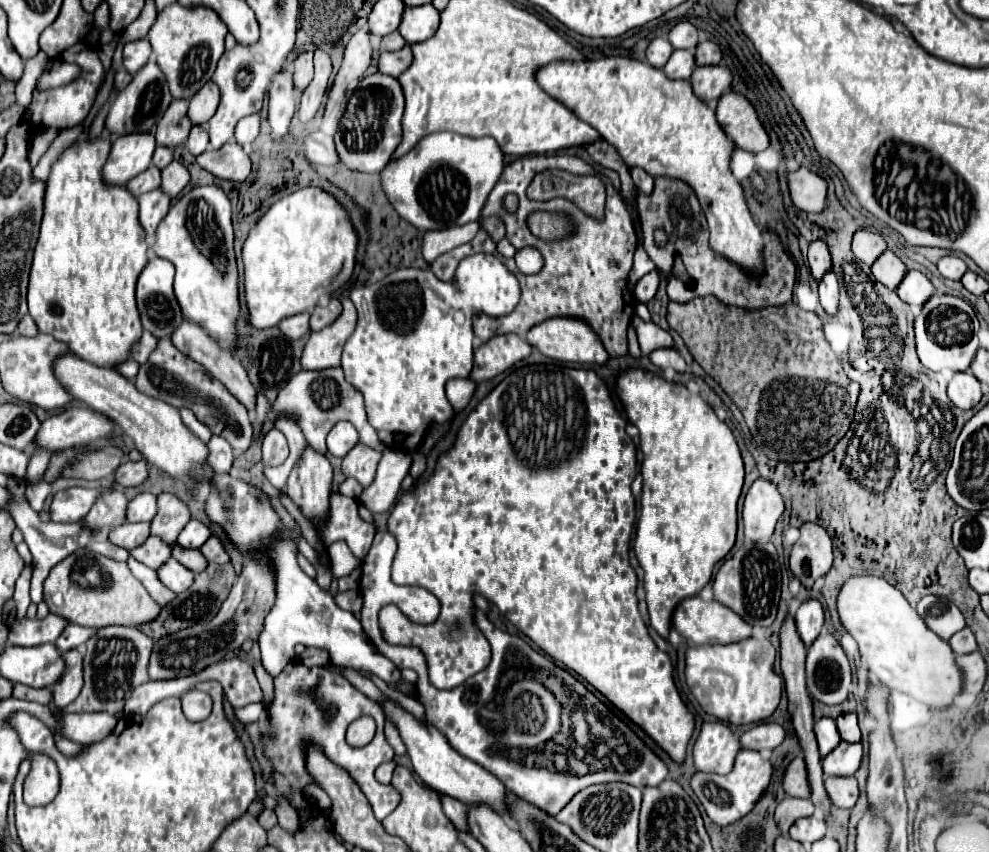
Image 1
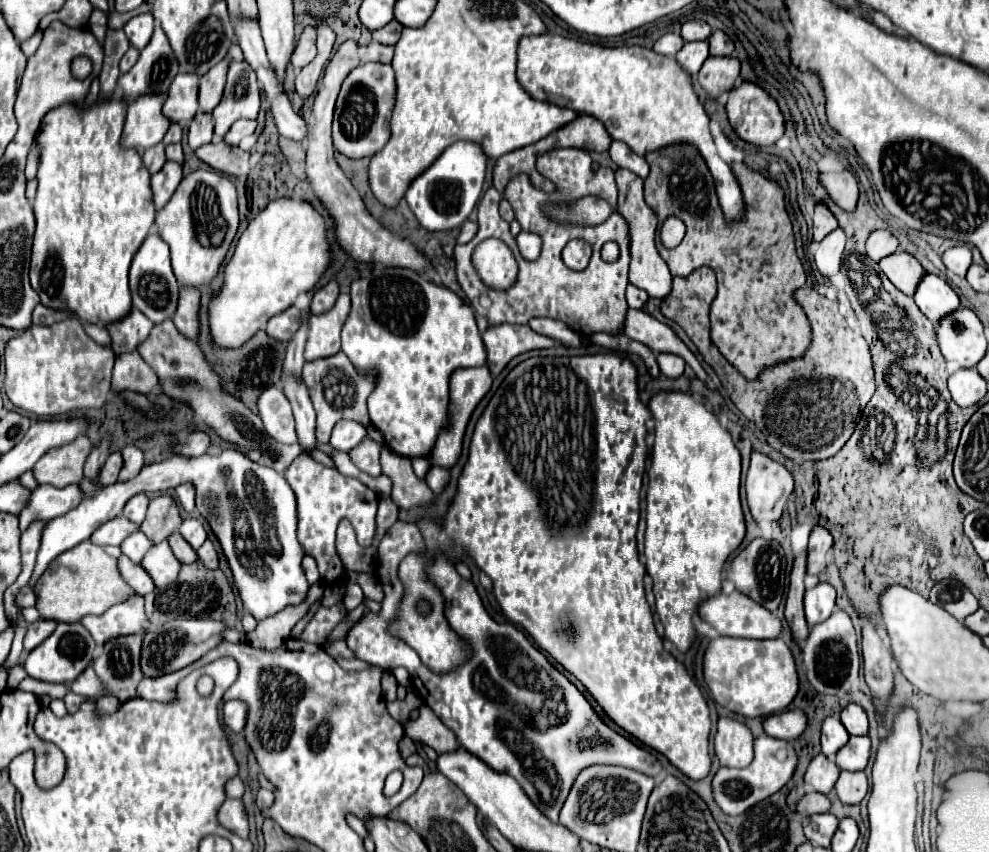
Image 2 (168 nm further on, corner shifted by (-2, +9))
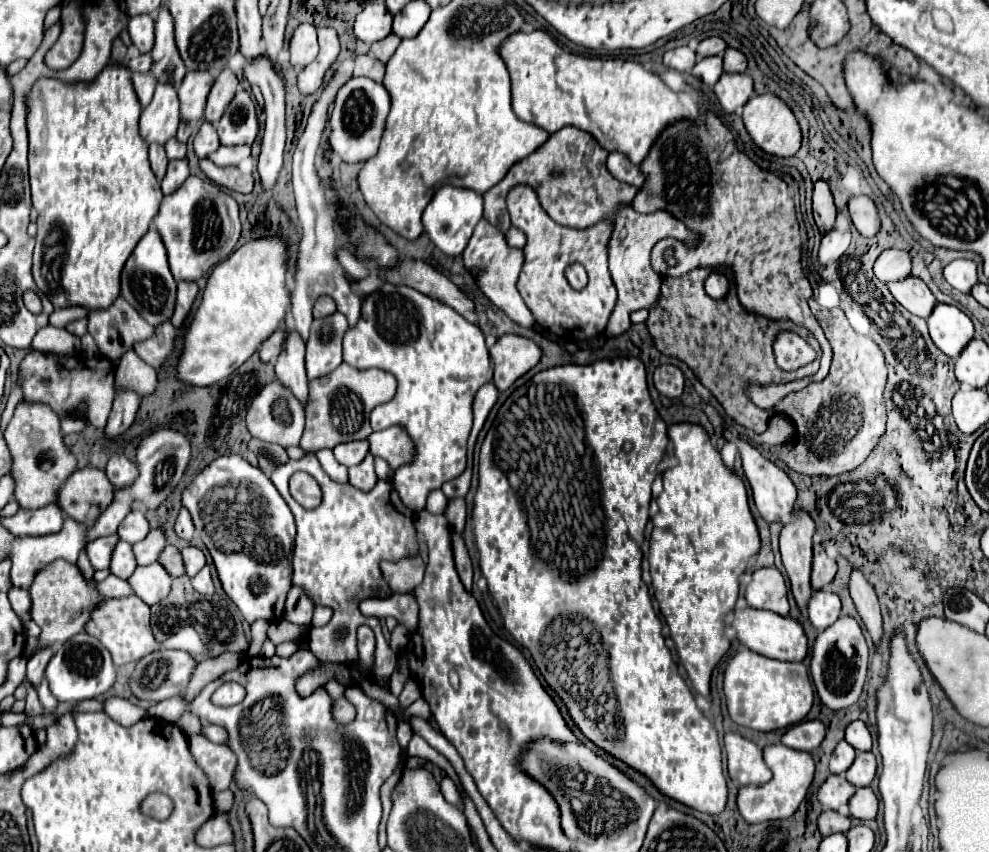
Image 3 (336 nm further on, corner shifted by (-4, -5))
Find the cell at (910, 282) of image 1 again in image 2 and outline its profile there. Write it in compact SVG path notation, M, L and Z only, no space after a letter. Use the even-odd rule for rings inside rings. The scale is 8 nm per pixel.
M926 274L920 280L914 300L932 324L938 324L942 318L950 316L952 312L956 312L960 308L960 298L950 288L950 284L932 274Z

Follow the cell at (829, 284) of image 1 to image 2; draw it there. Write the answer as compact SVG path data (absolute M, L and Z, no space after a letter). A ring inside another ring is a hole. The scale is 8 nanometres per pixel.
M836 228L832 234L828 234L820 244L818 250L814 252L814 260L818 270L822 272L822 276L830 278L834 274L838 274L840 264L842 264L842 252L844 252L844 230Z

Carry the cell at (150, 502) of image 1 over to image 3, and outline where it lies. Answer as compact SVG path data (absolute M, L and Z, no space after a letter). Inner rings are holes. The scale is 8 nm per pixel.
M142 510L130 512L130 514L122 520L122 524L118 526L118 536L120 536L120 540L124 540L124 542L128 542L128 544L136 544L136 542L144 540L148 532L150 532L150 526L148 526L148 520L146 520L146 516L144 516Z

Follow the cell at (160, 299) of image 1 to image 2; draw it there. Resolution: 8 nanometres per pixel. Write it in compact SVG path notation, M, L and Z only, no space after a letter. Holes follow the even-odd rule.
M152 230L146 236L142 246L134 254L128 276L130 276L130 294L132 294L134 308L138 308L142 314L146 314L154 324L172 318L172 314L176 310L176 302L178 302L178 282L176 282L172 266L170 266L170 248L158 236L158 232Z

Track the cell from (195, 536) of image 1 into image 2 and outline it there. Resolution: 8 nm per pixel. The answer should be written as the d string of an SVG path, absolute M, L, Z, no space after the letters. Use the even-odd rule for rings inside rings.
M188 518L188 520L182 522L182 526L180 526L180 534L184 536L184 540L186 540L194 550L200 548L200 546L204 544L204 540L208 538L204 526L202 526L198 520L192 520L192 518Z

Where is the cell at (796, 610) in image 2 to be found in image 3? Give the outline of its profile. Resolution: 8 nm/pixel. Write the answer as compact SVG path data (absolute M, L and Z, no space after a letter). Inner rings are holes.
M800 512L798 520L790 520L780 534L780 554L782 554L782 564L786 568L786 574L790 578L790 588L796 600L796 606L800 612L806 612L806 604L812 596L810 588L810 570L812 570L812 534L814 534L814 522L806 512Z

